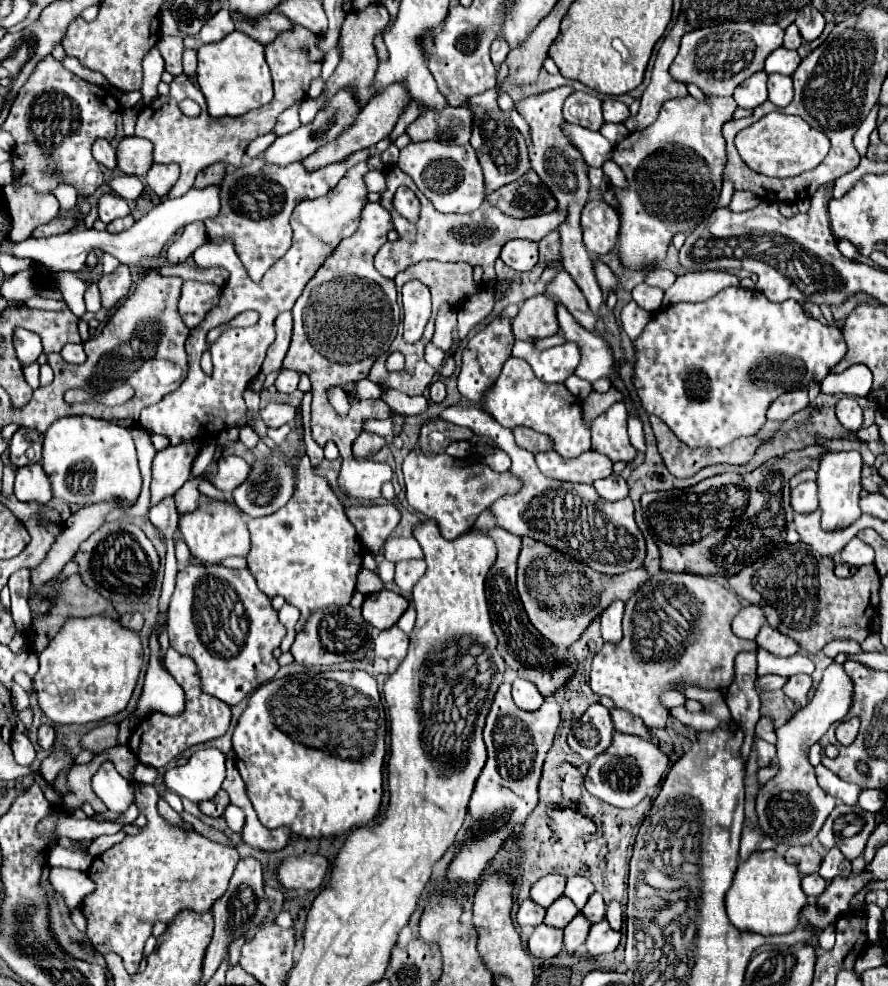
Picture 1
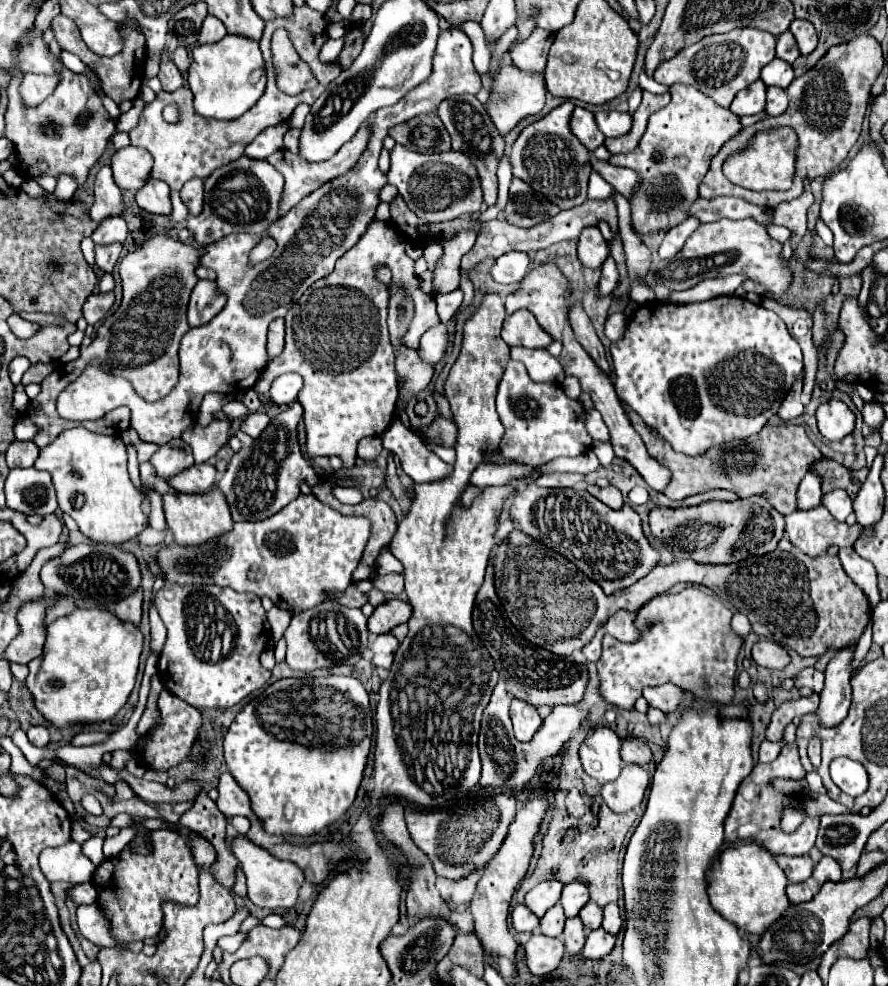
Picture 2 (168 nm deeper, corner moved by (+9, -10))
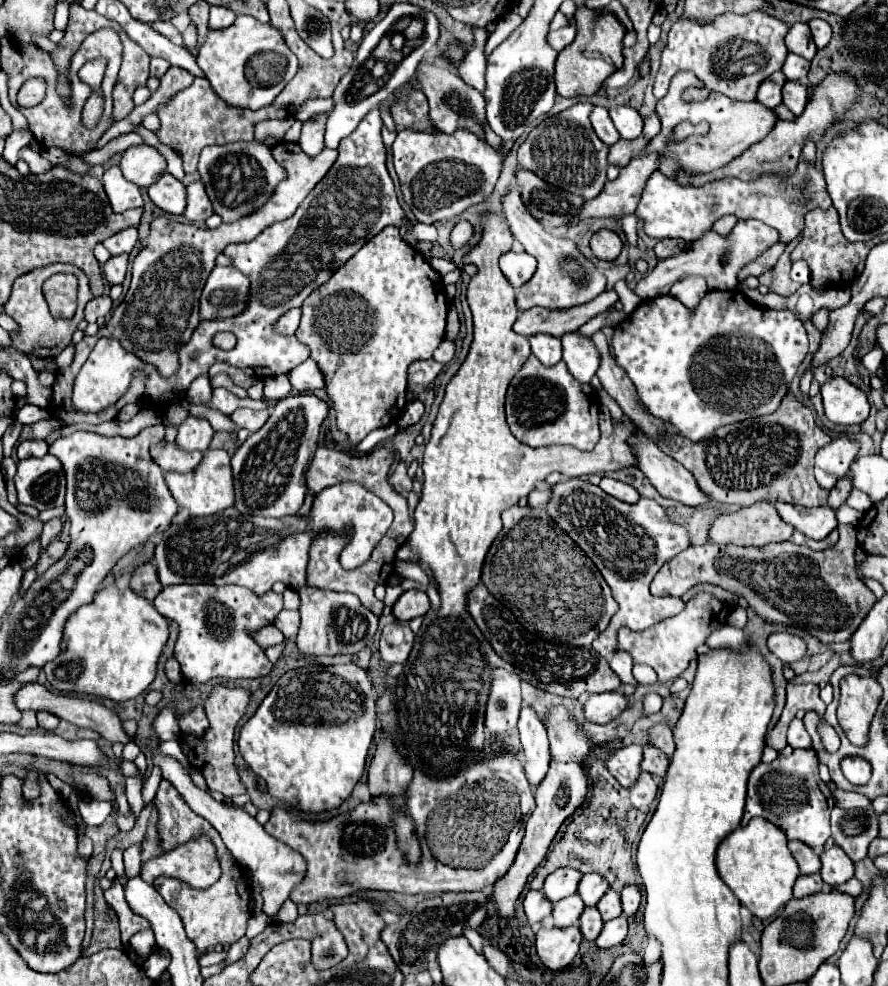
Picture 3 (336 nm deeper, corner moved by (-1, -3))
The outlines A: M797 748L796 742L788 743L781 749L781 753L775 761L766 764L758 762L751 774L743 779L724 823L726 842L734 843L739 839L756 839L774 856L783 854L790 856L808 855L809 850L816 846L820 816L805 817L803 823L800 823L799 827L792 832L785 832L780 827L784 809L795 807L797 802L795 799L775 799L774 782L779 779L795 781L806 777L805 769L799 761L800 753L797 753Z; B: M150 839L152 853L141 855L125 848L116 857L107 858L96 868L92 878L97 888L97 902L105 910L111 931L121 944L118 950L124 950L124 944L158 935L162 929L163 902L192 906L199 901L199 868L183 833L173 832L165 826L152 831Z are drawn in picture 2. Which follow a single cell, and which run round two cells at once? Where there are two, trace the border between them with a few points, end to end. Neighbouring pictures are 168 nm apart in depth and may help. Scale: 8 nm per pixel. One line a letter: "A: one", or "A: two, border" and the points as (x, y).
A: one
B: one

